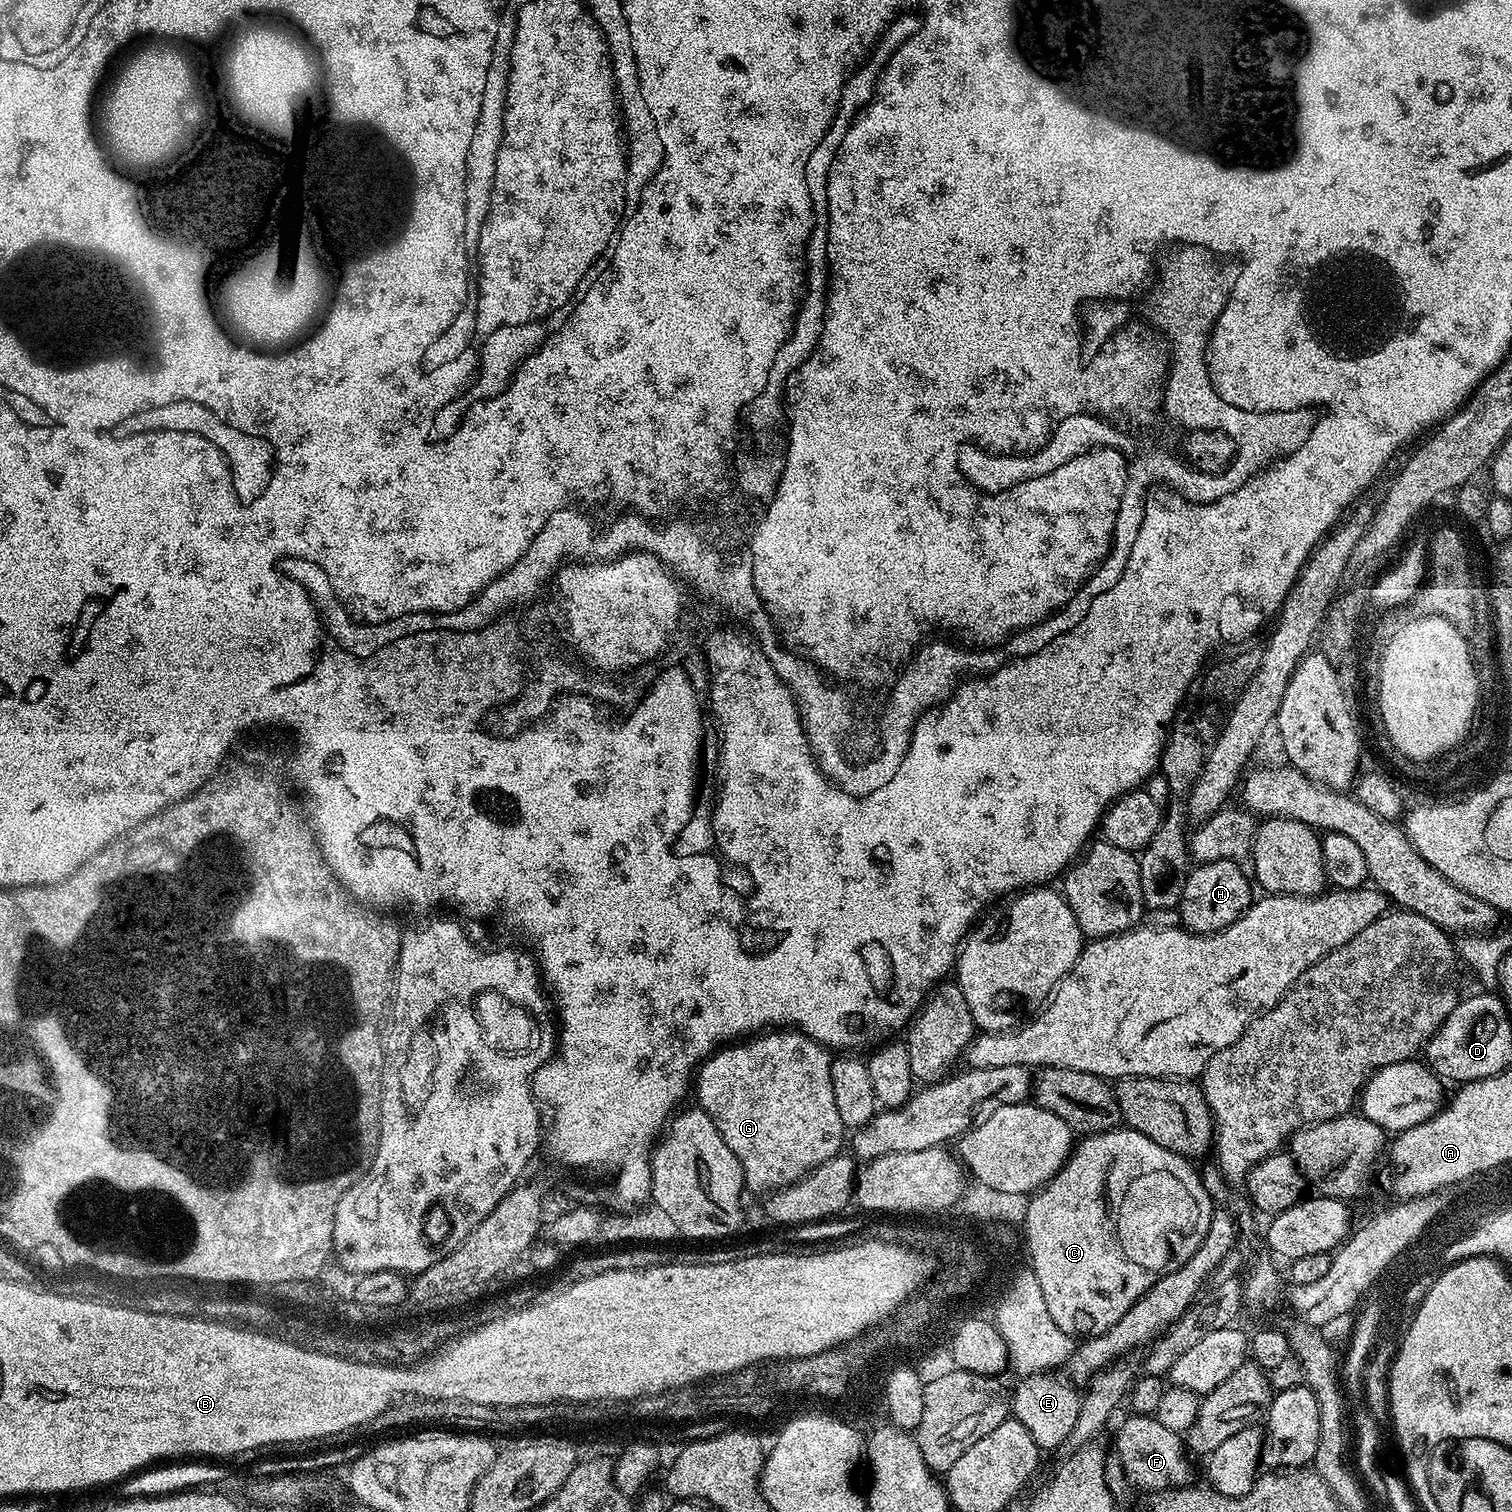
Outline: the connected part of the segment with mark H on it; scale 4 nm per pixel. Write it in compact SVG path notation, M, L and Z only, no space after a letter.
M1234 860L1196 864L1186 878L1186 886L1182 890L1182 898L1178 915L1179 923L1189 932L1220 932L1230 926L1253 903L1253 885L1247 871L1240 869L1241 865Z

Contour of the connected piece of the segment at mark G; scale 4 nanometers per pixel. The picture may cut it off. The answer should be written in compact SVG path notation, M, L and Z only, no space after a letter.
M768 1030L763 1034L757 1035L755 1038L744 1038L739 1042L732 1042L727 1046L721 1047L713 1052L695 1073L694 1096L696 1092L697 1098L700 1099L697 1100L699 1107L703 1108L706 1114L710 1114L714 1126L718 1126L718 1134L722 1134L726 1146L730 1146L730 1150L734 1150L734 1154L744 1171L744 1183L751 1191L752 1188L756 1192L762 1191L763 1188L779 1190L784 1185L792 1184L800 1179L801 1176L805 1176L806 1173L818 1167L822 1162L834 1158L841 1151L840 1143L843 1140L845 1143L846 1129L842 1122L842 1117L838 1115L838 1102L834 1102L834 1082L830 1078L833 1059L833 1053L829 1049L825 1048L818 1041L809 1038L804 1032L797 1032L795 1030Z

